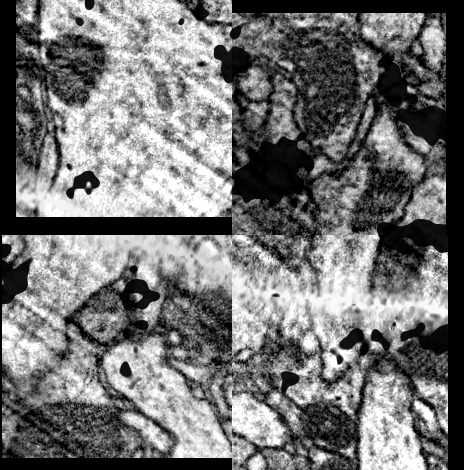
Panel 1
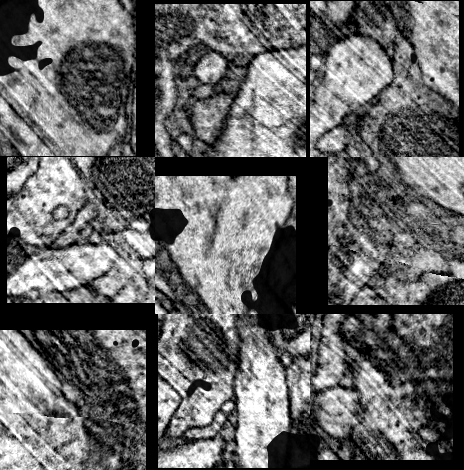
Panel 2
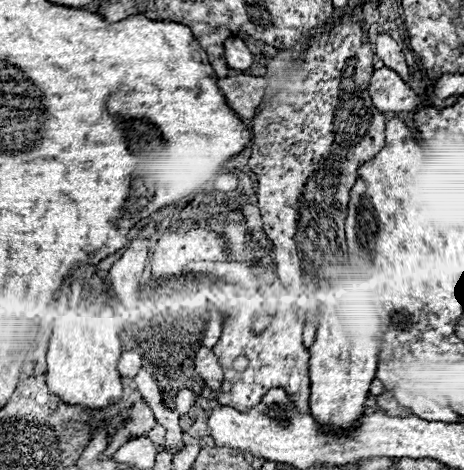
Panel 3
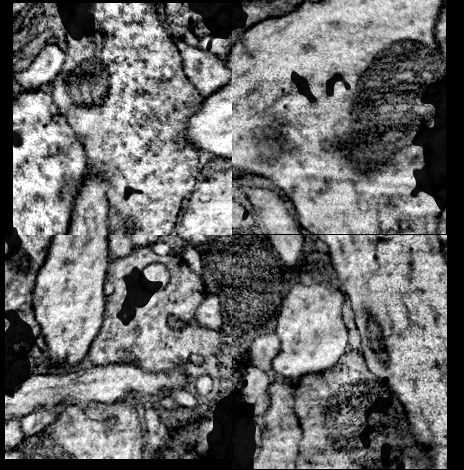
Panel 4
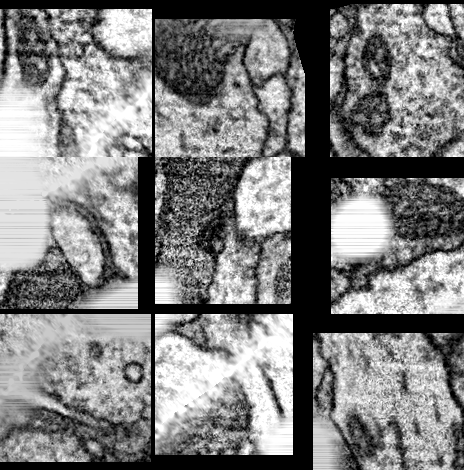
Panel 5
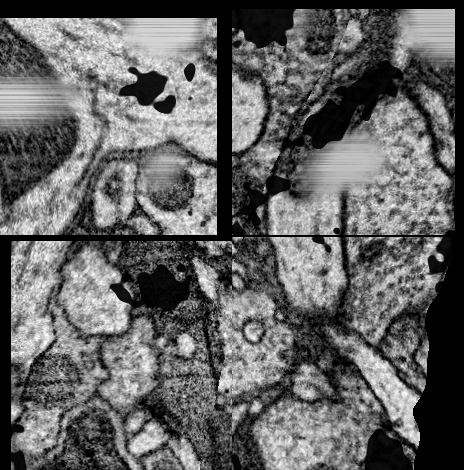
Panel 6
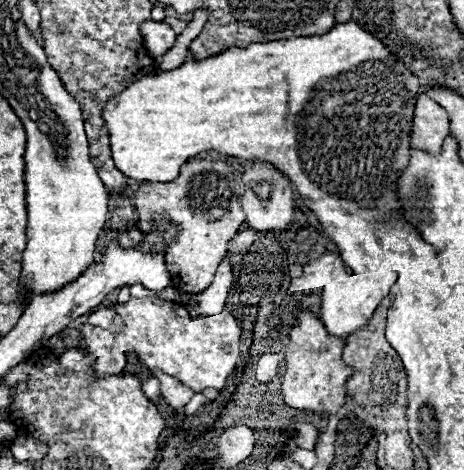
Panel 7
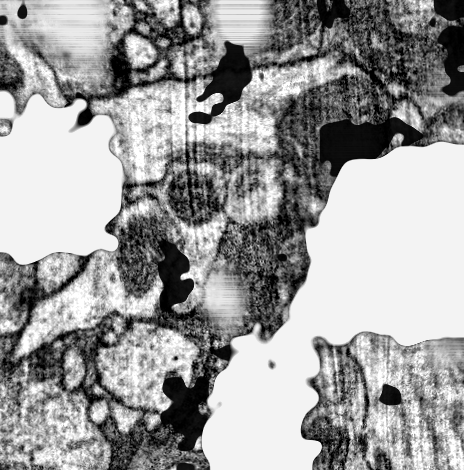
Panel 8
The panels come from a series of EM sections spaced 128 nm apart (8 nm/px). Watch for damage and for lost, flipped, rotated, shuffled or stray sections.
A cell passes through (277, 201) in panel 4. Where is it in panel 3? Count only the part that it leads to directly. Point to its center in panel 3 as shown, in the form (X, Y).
(124, 273)

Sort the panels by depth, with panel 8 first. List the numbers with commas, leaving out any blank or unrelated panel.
8, 7, 6, 5, 4, 3, 2, 1

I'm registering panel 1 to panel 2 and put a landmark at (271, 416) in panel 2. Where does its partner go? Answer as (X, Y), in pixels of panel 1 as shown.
(379, 411)

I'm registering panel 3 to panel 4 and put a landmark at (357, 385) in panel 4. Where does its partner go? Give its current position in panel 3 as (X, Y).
(27, 417)

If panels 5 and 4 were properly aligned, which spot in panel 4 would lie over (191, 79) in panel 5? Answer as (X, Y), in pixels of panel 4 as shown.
(368, 173)

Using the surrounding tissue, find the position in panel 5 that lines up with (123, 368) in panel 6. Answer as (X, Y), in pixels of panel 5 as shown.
(241, 264)

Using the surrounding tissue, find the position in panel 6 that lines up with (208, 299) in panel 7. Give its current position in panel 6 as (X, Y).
(202, 267)

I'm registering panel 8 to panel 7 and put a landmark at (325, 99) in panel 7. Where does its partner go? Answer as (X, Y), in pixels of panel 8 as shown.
(316, 110)

